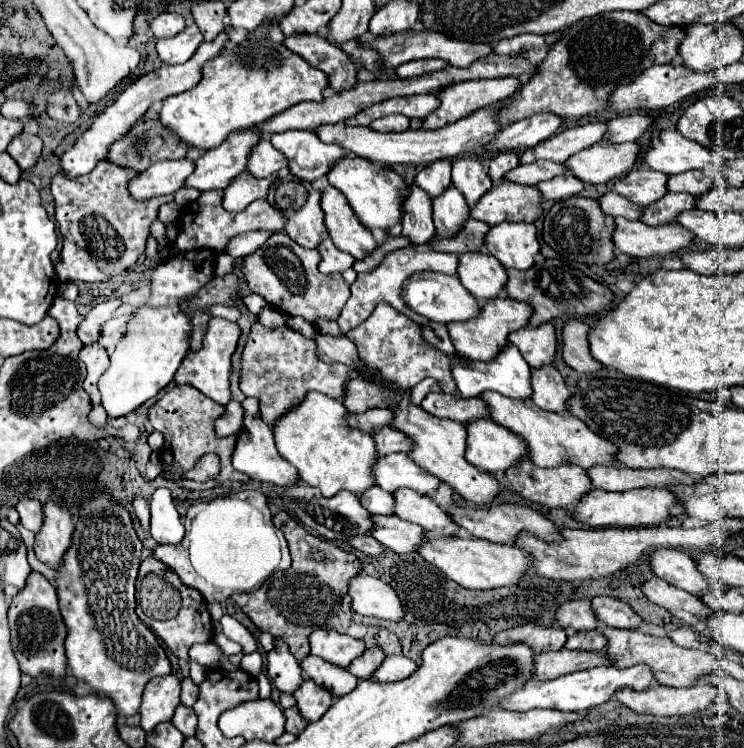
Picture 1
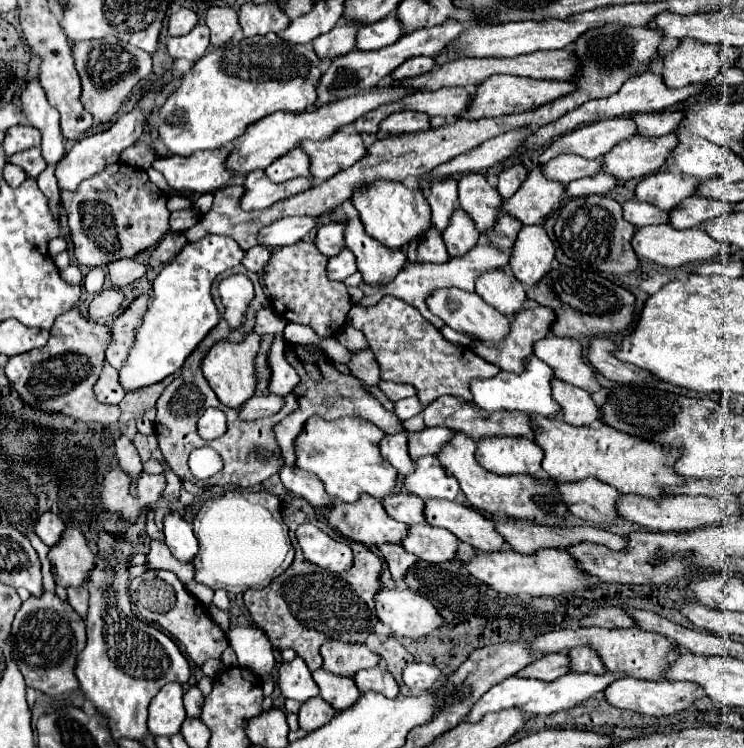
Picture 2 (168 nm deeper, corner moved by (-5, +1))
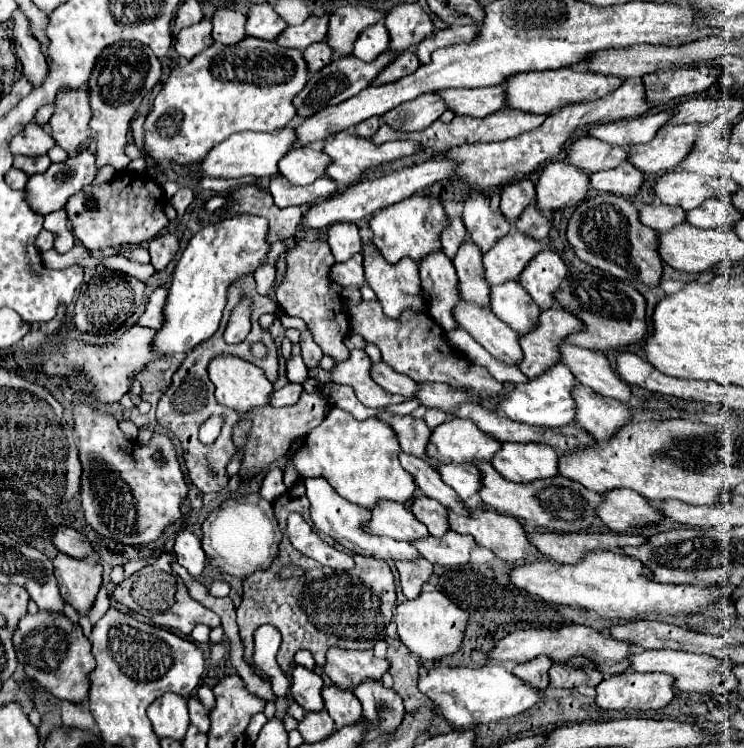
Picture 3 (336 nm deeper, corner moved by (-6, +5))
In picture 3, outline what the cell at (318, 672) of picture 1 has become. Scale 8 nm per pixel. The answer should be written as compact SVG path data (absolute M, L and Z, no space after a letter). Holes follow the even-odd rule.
M325 687L323 689L325 709L335 721L335 731L339 731L345 725L357 725L363 723L361 703L355 699L351 691L339 691L337 687Z

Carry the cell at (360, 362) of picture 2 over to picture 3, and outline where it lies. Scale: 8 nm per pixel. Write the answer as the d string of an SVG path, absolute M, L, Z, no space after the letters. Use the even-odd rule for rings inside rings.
M385 363L373 365L371 377L373 377L373 381L379 383L385 391L403 395L405 399L415 399L415 393L419 391L419 385L417 385L413 379L409 379L407 375L401 375L401 373L397 373L397 371L393 371L393 369L387 367Z

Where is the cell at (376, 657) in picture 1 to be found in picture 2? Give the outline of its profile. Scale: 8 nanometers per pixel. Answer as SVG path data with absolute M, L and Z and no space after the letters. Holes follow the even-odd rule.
M376 665L376 667L370 667L370 669L358 671L354 675L354 681L360 687L360 693L376 691L376 693L382 693L390 699L394 695L398 695L398 683L396 683L394 675L386 671L384 665Z

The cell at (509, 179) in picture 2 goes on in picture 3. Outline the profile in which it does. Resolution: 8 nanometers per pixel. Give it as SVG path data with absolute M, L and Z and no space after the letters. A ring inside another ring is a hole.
M525 179L523 183L511 183L511 187L503 187L501 195L501 207L499 211L505 215L509 223L515 223L525 207L529 207L535 201L535 185Z

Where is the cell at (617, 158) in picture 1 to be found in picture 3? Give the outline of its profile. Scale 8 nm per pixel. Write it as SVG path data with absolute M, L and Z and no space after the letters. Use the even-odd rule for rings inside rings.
M683 123L667 125L657 131L655 139L643 145L633 145L629 149L631 165L639 167L643 173L667 173L677 167L699 139L703 123Z

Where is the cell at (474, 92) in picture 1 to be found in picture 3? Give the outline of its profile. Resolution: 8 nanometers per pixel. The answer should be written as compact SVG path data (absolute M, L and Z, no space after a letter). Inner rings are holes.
M571 67L555 69L555 71L527 71L507 79L507 105L521 111L531 113L553 113L565 105L573 103L589 103L613 93L623 83L621 77L615 75L601 75L593 71L575 71Z

